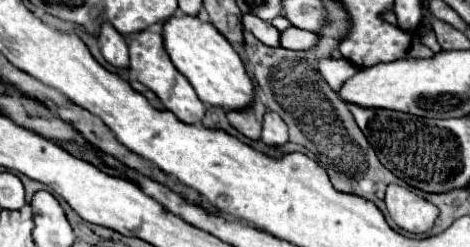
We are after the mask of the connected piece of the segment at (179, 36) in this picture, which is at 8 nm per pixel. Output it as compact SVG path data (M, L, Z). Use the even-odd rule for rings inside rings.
M174 16L164 22L164 44L172 64L190 80L204 104L228 110L246 110L252 104L254 84L244 68L242 58L212 24L194 16Z

